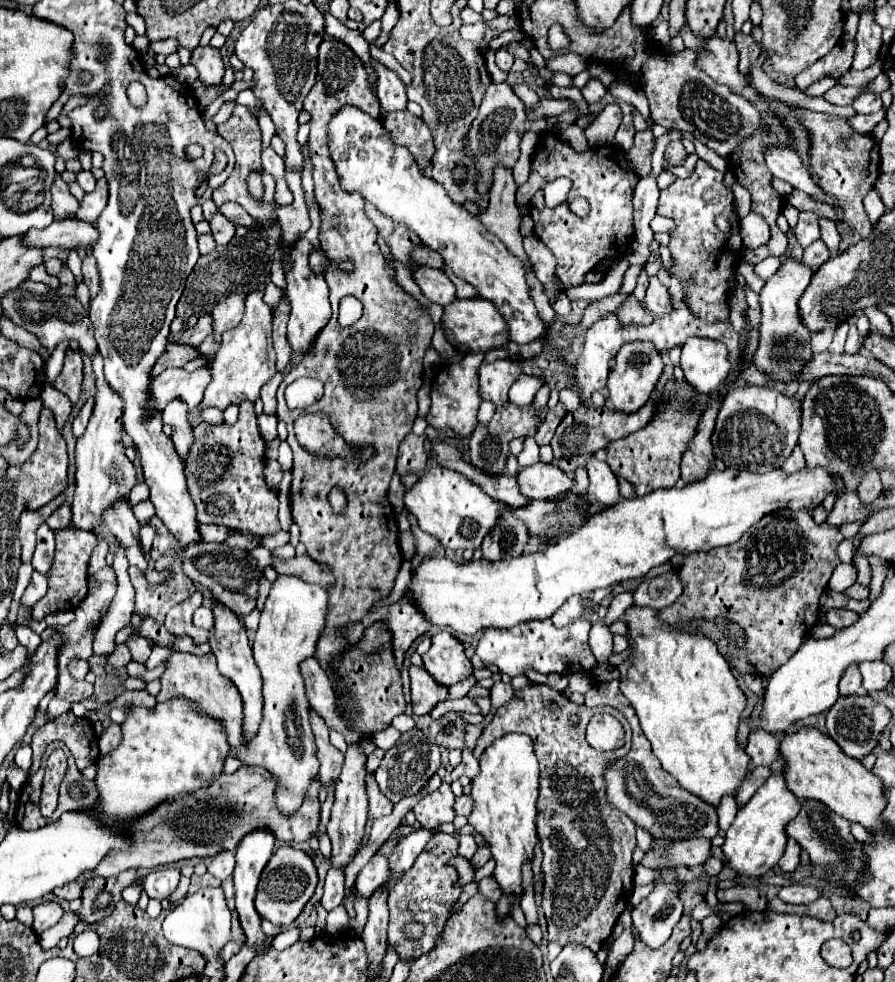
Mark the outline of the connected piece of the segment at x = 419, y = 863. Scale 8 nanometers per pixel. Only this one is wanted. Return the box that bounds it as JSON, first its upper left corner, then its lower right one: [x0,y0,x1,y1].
[389,834,461,960]

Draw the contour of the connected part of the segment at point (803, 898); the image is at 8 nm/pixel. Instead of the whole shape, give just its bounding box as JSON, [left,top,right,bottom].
[777,886,819,904]

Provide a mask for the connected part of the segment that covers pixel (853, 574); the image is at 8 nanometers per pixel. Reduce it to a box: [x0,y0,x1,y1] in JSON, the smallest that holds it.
[829,563,857,593]

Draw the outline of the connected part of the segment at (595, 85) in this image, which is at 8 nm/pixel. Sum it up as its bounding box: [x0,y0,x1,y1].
[581,78,607,102]

